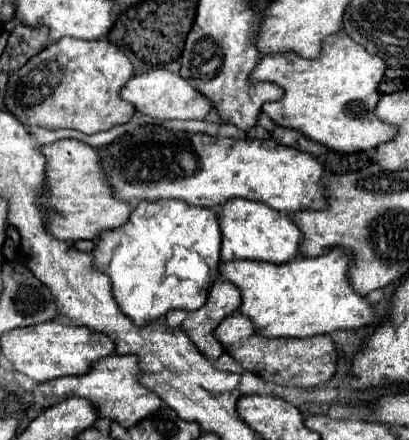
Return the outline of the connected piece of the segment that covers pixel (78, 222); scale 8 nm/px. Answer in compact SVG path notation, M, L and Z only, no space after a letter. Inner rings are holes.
M57 140L57 142L49 144L49 146L43 146L43 148L41 148L41 152L43 152L45 160L47 160L47 186L49 186L47 210L51 212L51 214L49 214L49 220L47 220L47 228L49 228L49 232L51 232L53 236L57 236L59 240L73 240L73 242L77 242L77 240L95 240L95 238L99 238L99 234L101 234L103 230L119 228L119 226L123 226L123 224L129 220L129 216L131 216L133 208L131 208L131 204L127 204L125 200L121 200L121 198L113 196L113 186L109 186L109 180L105 178L105 172L103 172L103 166L101 166L101 156L99 156L97 148L93 148L93 146L85 144L85 142L79 142L79 140Z

